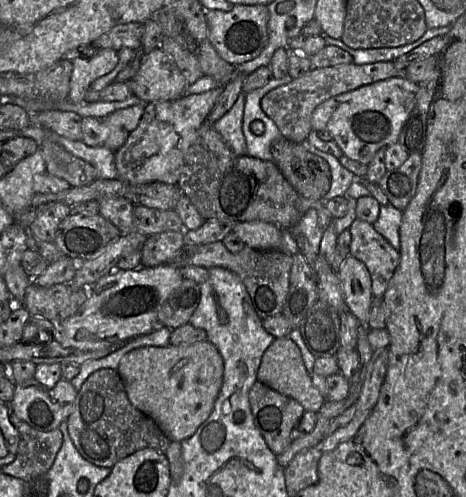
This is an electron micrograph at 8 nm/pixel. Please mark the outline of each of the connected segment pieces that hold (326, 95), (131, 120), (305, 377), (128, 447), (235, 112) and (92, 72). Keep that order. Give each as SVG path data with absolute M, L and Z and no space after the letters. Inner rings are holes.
M379 61L369 64L344 63L324 68L311 69L290 83L274 88L265 94L260 102L264 113L274 121L280 133L289 141L302 143L307 140L311 128L313 111L325 100L354 90L360 86L403 75L393 61Z
M146 104L119 109L102 119L107 127L107 138L102 146L116 152L138 126Z
M288 337L275 338L265 350L257 373L257 381L299 402L305 411L317 413L326 399L313 385L299 347Z
M110 368L99 369L85 380L77 391L67 426L79 454L99 467L112 468L120 460L145 448L165 455L171 442L150 417L130 403L121 376Z
M241 92L231 109L213 123L213 128L238 156L247 155L246 141L242 131L245 95L246 93Z
M101 49L91 58L75 58L72 60L73 70L68 99L72 103L84 101L91 83L111 72L117 62L117 51L113 49Z

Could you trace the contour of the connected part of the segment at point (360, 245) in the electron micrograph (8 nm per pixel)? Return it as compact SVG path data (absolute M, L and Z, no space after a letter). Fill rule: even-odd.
M356 218L349 230L349 254L367 267L371 276L373 297L383 297L399 264L400 252L371 223Z

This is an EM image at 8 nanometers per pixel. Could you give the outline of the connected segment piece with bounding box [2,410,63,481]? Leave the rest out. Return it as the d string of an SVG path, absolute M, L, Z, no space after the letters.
M11 410L9 419L19 434L19 444L14 461L3 466L2 472L24 481L46 474L62 446L61 431L36 430Z

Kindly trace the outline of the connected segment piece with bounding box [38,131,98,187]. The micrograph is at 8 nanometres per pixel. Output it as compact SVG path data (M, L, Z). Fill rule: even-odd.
M46 131L38 146L45 162L46 173L67 181L71 187L85 186L98 178L96 168L68 152L58 143L59 137Z

